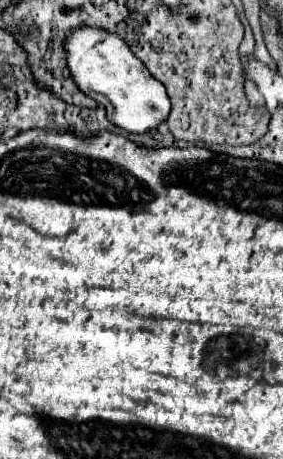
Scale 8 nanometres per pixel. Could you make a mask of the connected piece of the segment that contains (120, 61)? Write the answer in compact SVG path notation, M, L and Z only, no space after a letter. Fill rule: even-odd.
M79 27L67 37L65 49L67 65L75 83L81 91L85 91L85 95L93 97L105 107L107 119L113 125L129 133L149 133L169 117L171 103L165 85L149 75L147 67L115 33L97 27Z

